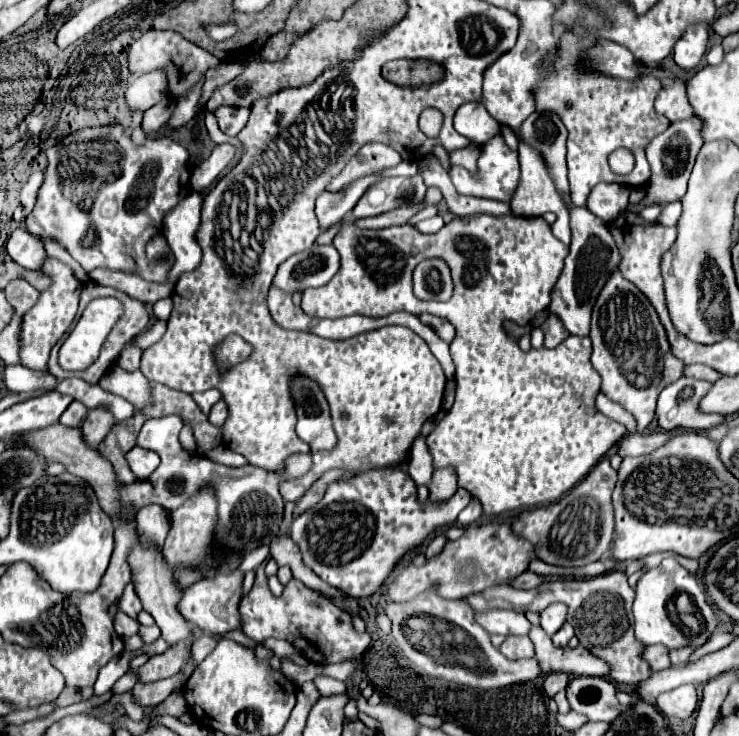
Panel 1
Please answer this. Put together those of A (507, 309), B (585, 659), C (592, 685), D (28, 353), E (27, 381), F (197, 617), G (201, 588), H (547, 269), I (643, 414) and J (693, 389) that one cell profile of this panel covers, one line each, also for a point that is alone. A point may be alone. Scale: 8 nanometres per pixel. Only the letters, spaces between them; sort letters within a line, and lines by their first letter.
A H
B
C
D
E
F G
I
J

